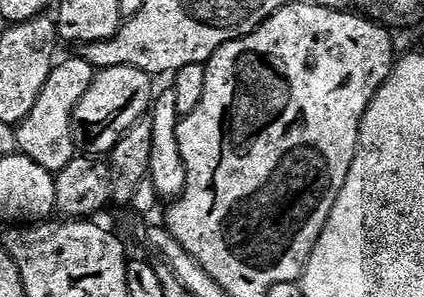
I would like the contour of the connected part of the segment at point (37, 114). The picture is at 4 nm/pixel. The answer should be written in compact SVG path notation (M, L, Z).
M75 55L68 61L60 60L52 69L49 79L45 79L45 87L41 87L37 103L33 103L33 109L29 111L27 118L16 128L18 152L33 159L37 167L45 167L45 171L49 171L52 175L69 167L69 163L77 155L71 134L73 111L77 103L81 103L81 95L89 91L96 72L82 55Z

